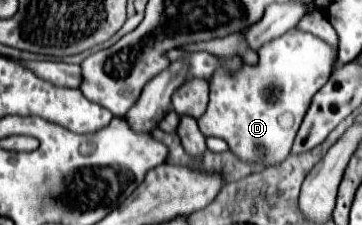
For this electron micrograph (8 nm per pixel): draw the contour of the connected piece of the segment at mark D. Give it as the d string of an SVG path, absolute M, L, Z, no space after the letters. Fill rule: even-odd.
M290 29L258 51L258 65L244 65L234 75L216 71L210 79L210 103L198 119L204 137L220 137L244 163L274 165L288 157L296 131L318 89L332 73L334 51L318 37Z

